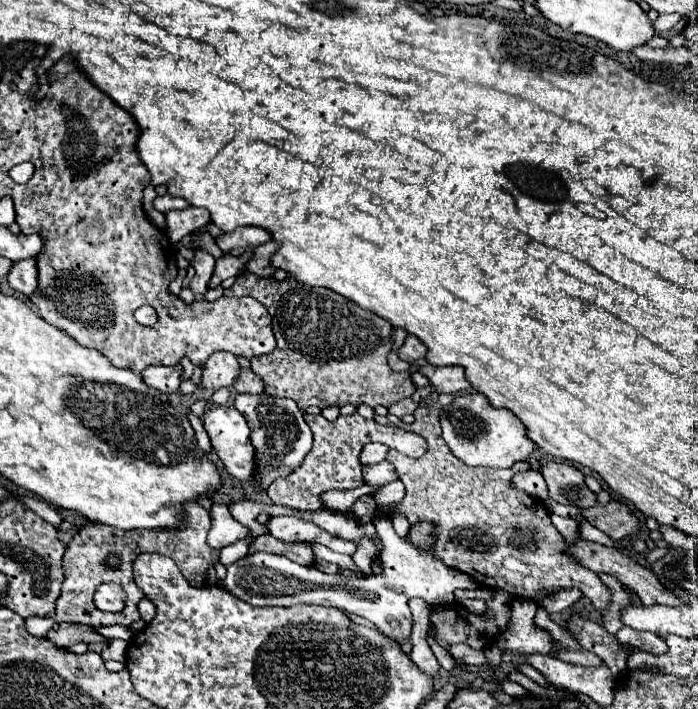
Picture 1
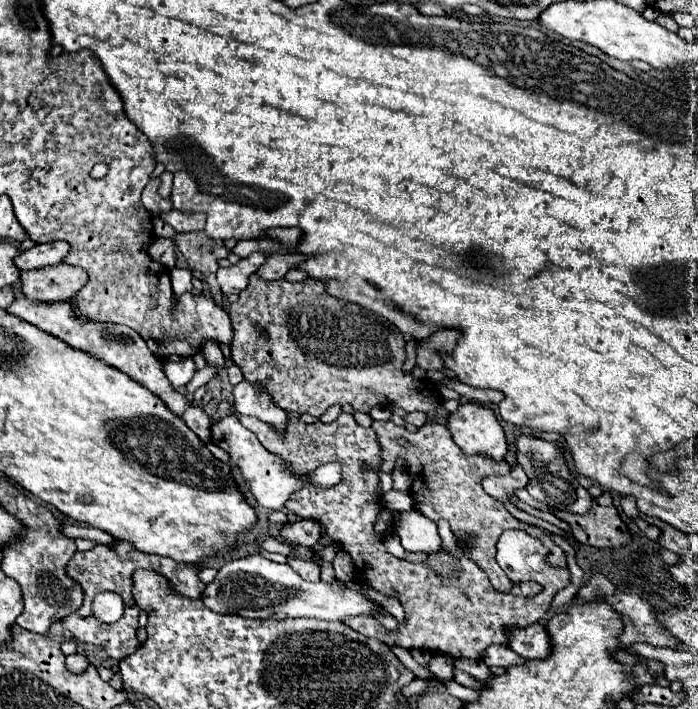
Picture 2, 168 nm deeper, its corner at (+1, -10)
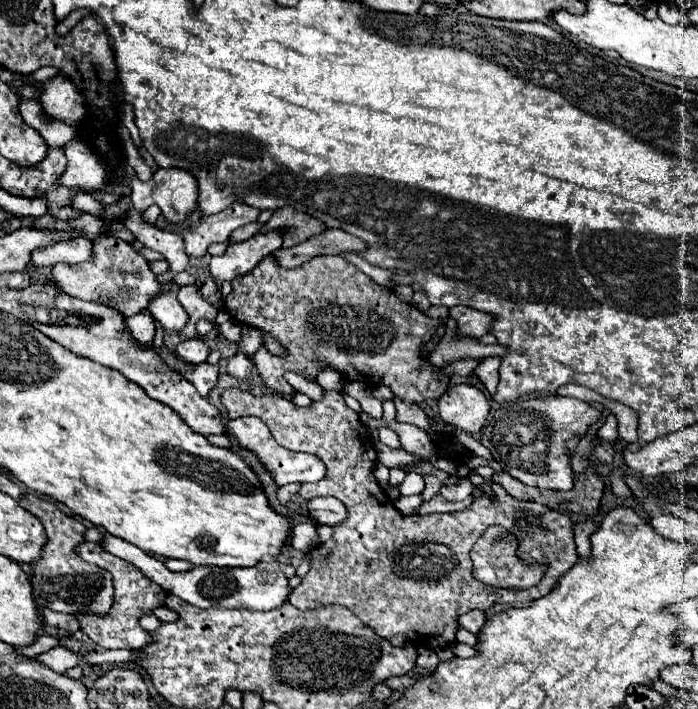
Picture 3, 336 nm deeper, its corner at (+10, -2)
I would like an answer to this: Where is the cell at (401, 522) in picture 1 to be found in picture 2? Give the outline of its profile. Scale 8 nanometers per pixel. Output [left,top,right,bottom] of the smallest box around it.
[382,490,413,512]

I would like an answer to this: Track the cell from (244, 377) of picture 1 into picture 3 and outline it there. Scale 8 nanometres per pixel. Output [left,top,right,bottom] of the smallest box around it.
[238,326,262,354]

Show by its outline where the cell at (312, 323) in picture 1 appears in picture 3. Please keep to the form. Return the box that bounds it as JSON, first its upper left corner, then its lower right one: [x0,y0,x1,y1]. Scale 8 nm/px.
[224,256,450,404]

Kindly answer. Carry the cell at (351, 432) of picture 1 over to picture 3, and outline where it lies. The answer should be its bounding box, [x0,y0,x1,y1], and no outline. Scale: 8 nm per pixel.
[222,388,578,648]

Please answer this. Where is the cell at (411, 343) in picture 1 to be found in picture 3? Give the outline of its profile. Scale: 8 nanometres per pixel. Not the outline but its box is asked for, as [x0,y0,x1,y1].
[450,304,494,338]

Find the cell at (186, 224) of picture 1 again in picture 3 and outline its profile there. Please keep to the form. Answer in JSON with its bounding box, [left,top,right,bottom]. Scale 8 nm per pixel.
[112,168,198,222]

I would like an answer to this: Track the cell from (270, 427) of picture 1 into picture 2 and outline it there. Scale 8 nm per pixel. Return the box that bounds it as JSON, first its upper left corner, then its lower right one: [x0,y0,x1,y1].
[233,382,289,436]

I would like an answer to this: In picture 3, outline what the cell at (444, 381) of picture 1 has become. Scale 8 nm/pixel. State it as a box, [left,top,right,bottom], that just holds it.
[474,356,502,394]

